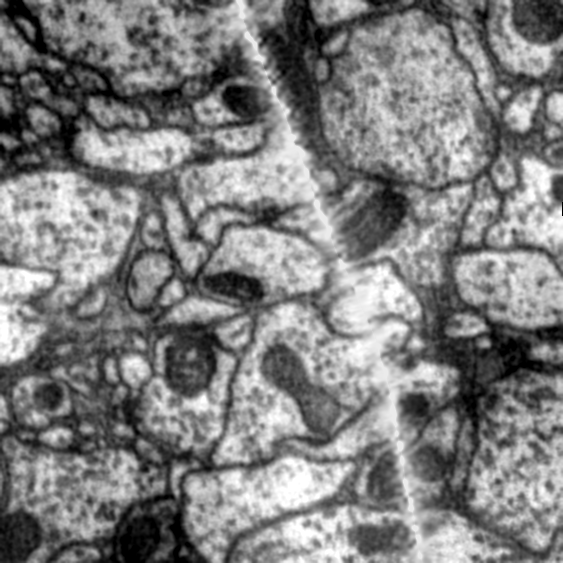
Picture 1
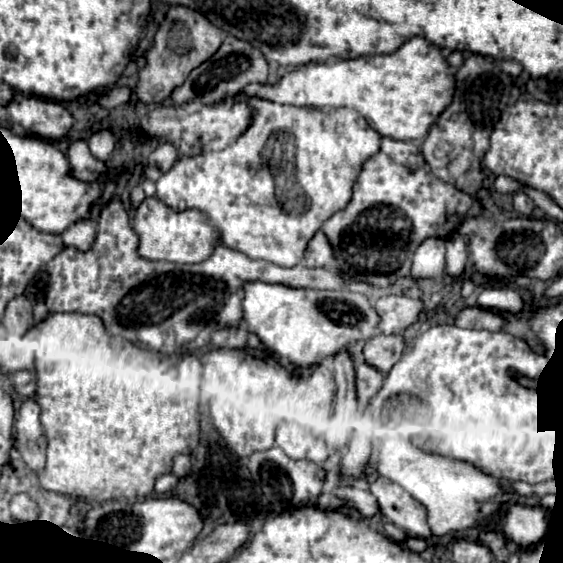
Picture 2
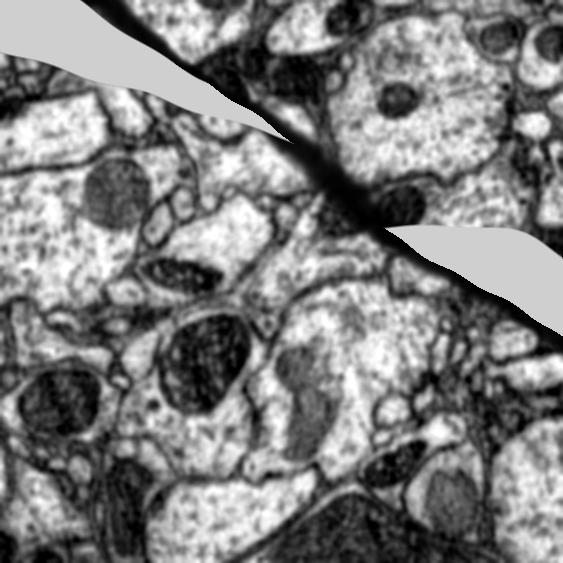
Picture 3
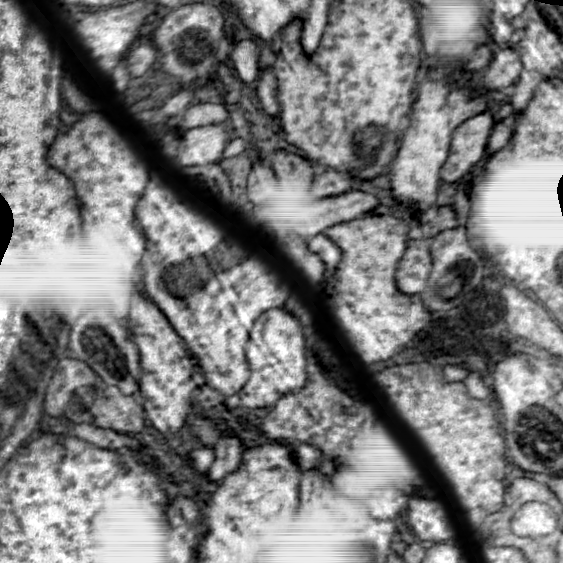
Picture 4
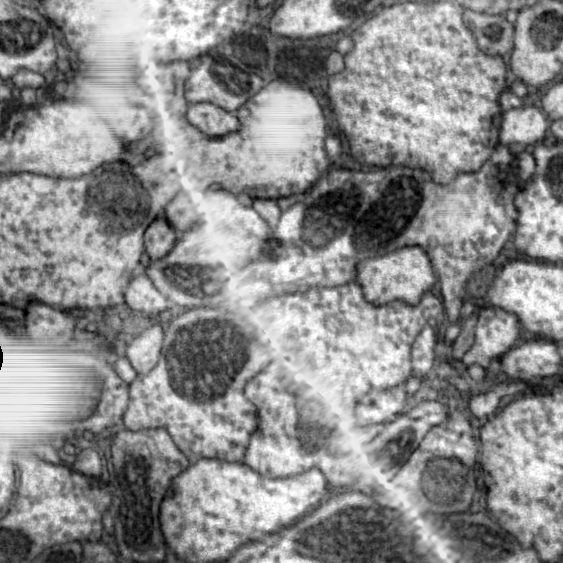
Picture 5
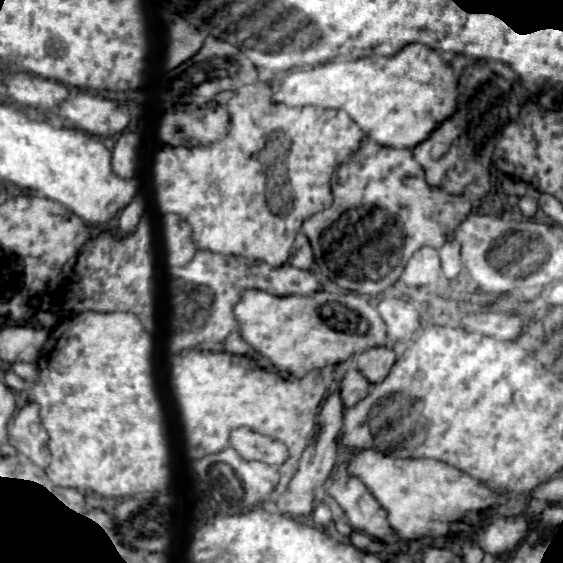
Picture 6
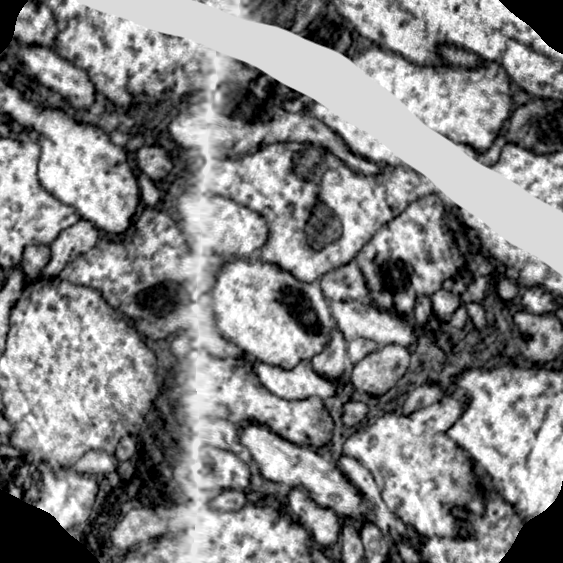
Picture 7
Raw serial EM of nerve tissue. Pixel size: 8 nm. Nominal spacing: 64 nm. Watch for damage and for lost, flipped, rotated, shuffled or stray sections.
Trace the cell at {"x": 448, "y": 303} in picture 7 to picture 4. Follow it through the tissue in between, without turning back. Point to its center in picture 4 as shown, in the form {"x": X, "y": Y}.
{"x": 207, "y": 145}

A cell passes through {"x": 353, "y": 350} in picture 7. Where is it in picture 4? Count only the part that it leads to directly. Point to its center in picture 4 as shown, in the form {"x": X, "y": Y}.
{"x": 261, "y": 185}

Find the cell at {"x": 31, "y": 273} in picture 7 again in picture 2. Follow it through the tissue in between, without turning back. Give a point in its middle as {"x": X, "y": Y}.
{"x": 17, "y": 317}

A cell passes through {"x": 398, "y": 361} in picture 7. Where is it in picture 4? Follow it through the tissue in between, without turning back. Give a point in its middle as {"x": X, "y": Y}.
{"x": 294, "y": 179}

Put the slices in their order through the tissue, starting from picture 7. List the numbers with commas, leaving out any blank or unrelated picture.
7, 1, 4, 2, 6, 5, 3

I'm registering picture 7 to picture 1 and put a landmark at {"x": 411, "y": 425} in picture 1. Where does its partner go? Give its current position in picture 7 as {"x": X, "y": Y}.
{"x": 245, "y": 88}

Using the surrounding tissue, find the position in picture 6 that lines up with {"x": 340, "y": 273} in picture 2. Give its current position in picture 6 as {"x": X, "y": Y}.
{"x": 329, "y": 277}

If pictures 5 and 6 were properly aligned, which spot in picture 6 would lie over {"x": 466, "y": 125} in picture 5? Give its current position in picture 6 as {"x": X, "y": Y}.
{"x": 76, "y": 361}

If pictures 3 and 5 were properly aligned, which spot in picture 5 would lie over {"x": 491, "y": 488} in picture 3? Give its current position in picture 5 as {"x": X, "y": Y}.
{"x": 488, "y": 462}

